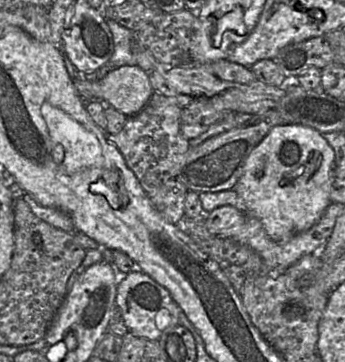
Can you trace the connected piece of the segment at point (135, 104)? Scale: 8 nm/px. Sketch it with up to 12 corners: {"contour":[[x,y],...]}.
{"contour":[[138,65],[98,83],[103,103],[127,117],[154,93]]}

